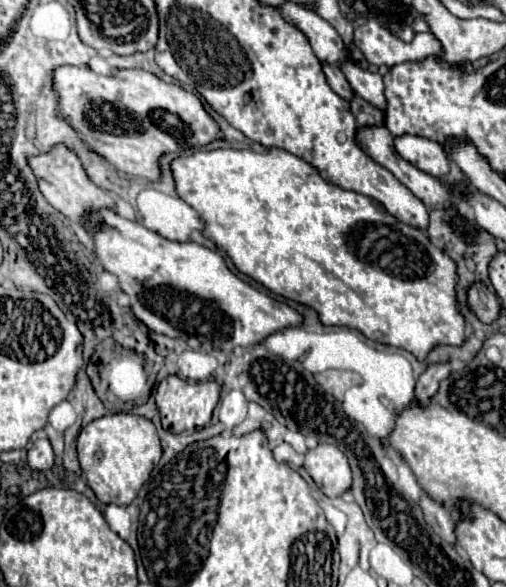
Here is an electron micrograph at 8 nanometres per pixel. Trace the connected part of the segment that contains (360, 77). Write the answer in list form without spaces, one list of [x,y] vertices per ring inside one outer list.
[[[344,60],[344,64],[340,64],[340,70],[344,72],[346,80],[350,82],[352,90],[362,96],[366,102],[370,102],[372,106],[384,110],[386,108],[386,98],[384,98],[384,82],[382,76],[378,72],[368,72],[358,68],[354,62]]]

